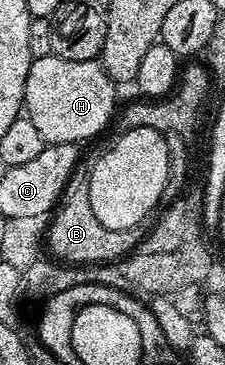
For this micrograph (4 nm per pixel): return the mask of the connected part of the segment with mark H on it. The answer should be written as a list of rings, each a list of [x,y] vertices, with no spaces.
[[[51,55],[29,65],[23,112],[35,122],[35,130],[39,130],[46,144],[80,145],[81,140],[89,140],[110,127],[118,107],[116,91],[113,79],[97,60],[71,62]]]

